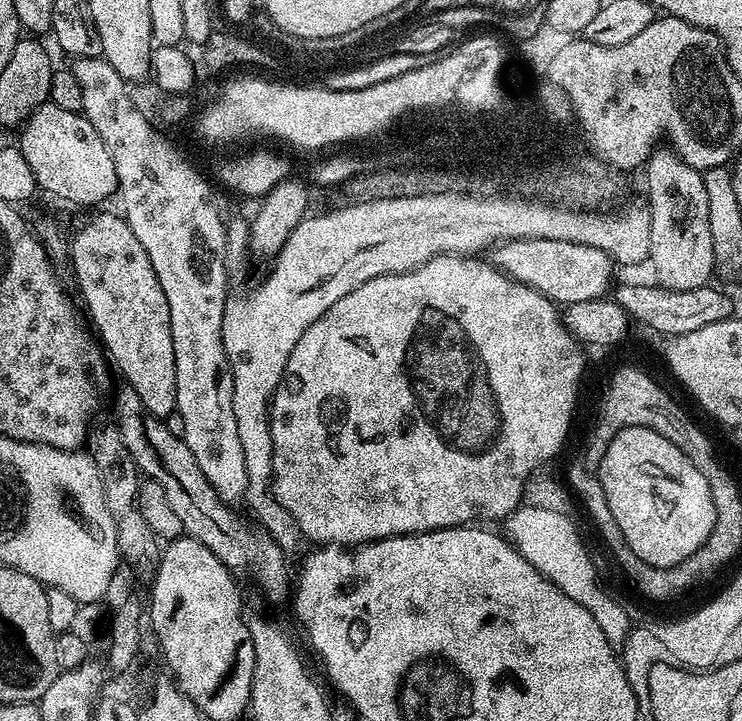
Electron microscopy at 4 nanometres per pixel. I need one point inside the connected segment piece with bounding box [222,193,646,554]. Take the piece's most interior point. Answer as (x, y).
(326, 256)

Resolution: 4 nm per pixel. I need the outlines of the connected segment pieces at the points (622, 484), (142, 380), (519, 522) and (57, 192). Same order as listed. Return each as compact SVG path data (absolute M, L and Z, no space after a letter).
M630 426L629 428L618 430L613 435L613 438L610 439L599 470L600 485L606 494L606 502L610 506L610 514L614 514L615 531L630 550L634 550L634 554L638 554L638 557L642 558L644 562L648 562L656 567L674 567L674 565L682 562L683 559L694 554L696 550L703 546L706 538L710 538L710 534L714 530L714 522L716 521L715 498L712 497L711 487L705 478L702 478L702 470L698 470L698 466L694 466L694 462L686 458L685 454L682 454L680 447L681 445L675 445L669 439L662 437L661 434L656 434L652 429L647 429L644 426Z
M100 212L92 216L76 233L70 236L70 272L76 275L76 284L80 287L80 296L88 307L87 319L92 319L91 327L96 327L95 335L106 353L107 359L116 363L121 372L123 383L129 384L142 398L142 406L151 416L165 418L176 411L176 375L174 374L174 338L170 338L170 305L166 303L166 294L162 294L162 282L150 266L142 242L134 238L123 215L112 212Z
M521 506L507 517L506 536L520 551L522 558L526 558L530 566L534 566L534 570L538 570L547 580L554 582L554 586L558 586L558 590L562 590L566 598L574 598L578 606L586 606L586 610L594 614L594 622L598 622L602 634L606 634L606 642L620 650L634 627L634 621L628 617L627 610L600 585L600 576L592 565L592 556L572 520L573 517L568 514Z
M51 102L43 104L24 121L18 135L20 135L18 141L20 153L22 158L26 158L30 170L34 170L36 187L41 193L49 192L50 195L57 196L68 204L100 204L107 196L117 195L114 161L110 159L110 150L106 150L102 138L98 138L98 130L94 130L94 126L84 117L83 112L62 110Z

